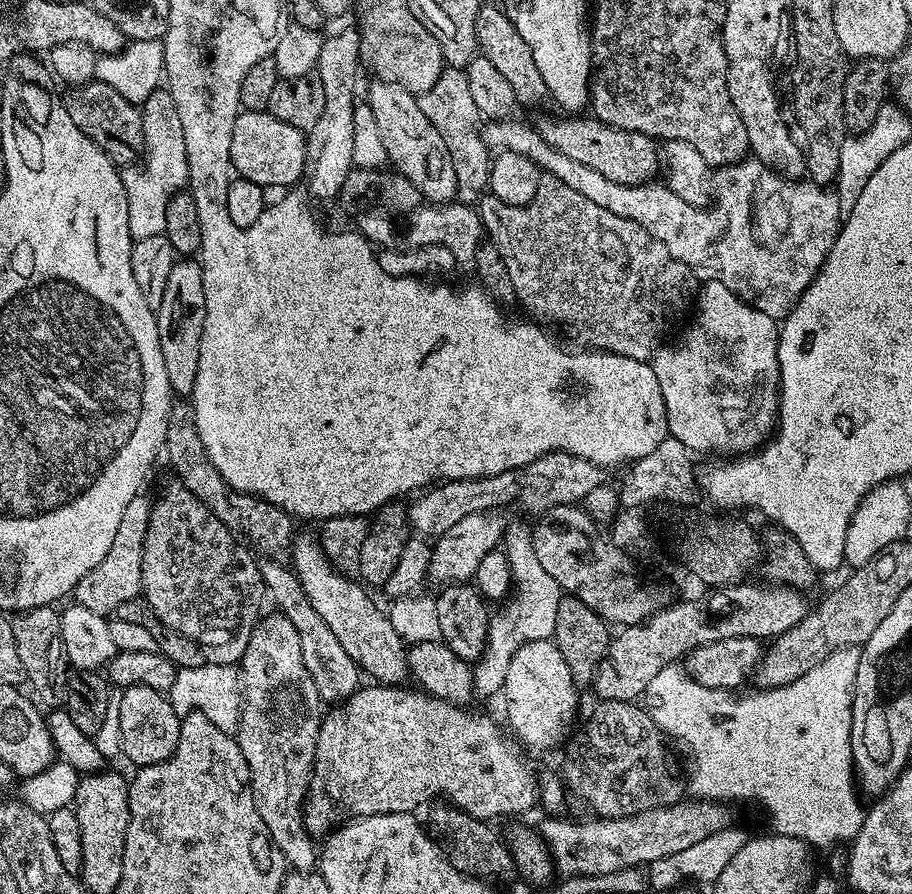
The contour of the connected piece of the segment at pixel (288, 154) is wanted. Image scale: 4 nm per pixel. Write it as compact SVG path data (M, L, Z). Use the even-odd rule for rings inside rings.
M240 111L238 118L234 118L234 134L230 134L230 158L235 175L266 190L300 184L306 162L305 137L305 133L286 126L282 118L274 118L268 111Z

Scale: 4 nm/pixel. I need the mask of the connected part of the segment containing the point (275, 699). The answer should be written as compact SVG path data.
M264 614L257 619L252 627L244 657L240 659L238 671L242 699L240 724L236 727L234 735L242 750L242 758L246 758L246 766L250 770L254 806L258 806L262 822L266 822L270 838L295 871L306 872L315 869L318 864L317 845L312 845L314 837L304 826L304 805L309 799L308 783L313 783L314 780L312 766L316 762L316 740L320 737L322 701L314 678L306 670L306 662L302 662L302 646L298 642L298 630L290 626L290 618L282 614L275 615Z

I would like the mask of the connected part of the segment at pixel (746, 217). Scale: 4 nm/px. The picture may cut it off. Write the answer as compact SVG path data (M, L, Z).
M509 118L483 125L482 135L489 149L522 154L533 160L541 173L566 182L570 190L578 190L578 194L590 198L590 202L602 206L602 210L610 210L610 214L618 214L622 218L638 222L638 226L645 228L655 240L660 240L674 258L691 268L697 281L722 282L730 290L734 290L738 298L742 298L753 308L762 310L762 314L766 314L771 320L783 321L788 311L800 301L800 295L820 273L820 267L826 262L836 235L840 233L842 213L838 198L831 187L813 184L808 178L781 176L775 168L761 160L740 158L734 164L721 167L718 183L714 188L714 203L706 208L696 208L690 202L678 198L678 194L674 194L660 182L634 185L610 182L610 178L598 174L598 170L590 170L590 166L582 166L582 162L575 158L566 158L562 150L554 150L554 146L542 139L533 125L531 128L516 119Z

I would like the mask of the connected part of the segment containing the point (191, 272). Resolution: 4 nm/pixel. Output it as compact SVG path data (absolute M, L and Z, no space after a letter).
M177 259L166 278L166 290L162 290L162 302L155 314L158 346L162 346L162 362L166 362L166 378L170 378L170 386L177 397L191 397L198 372L198 346L202 346L202 326L206 322L202 268L195 259Z

